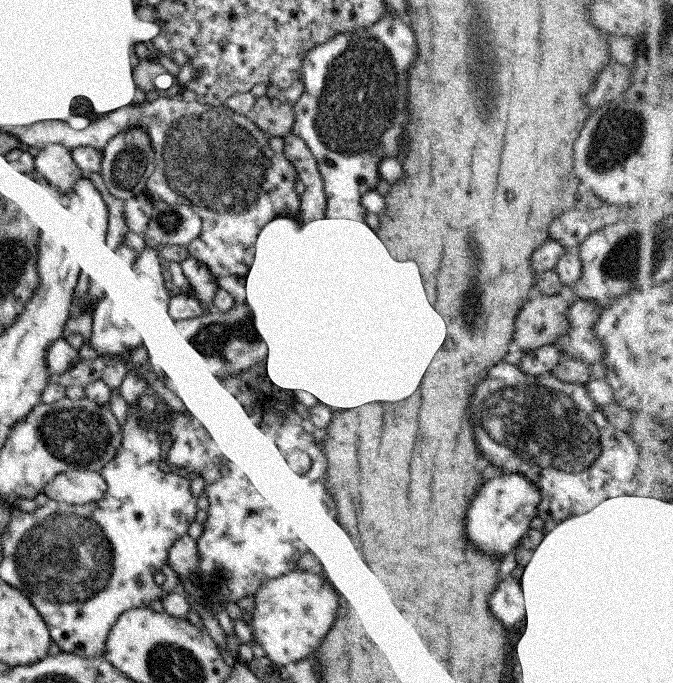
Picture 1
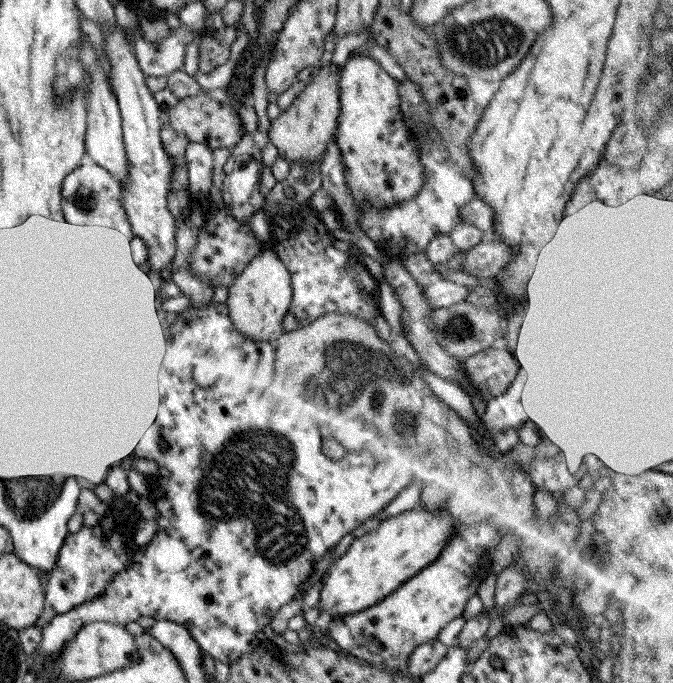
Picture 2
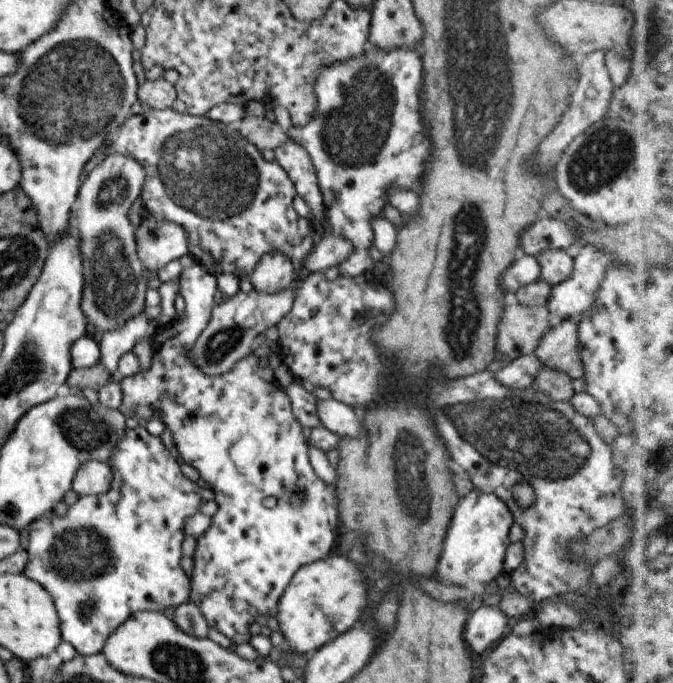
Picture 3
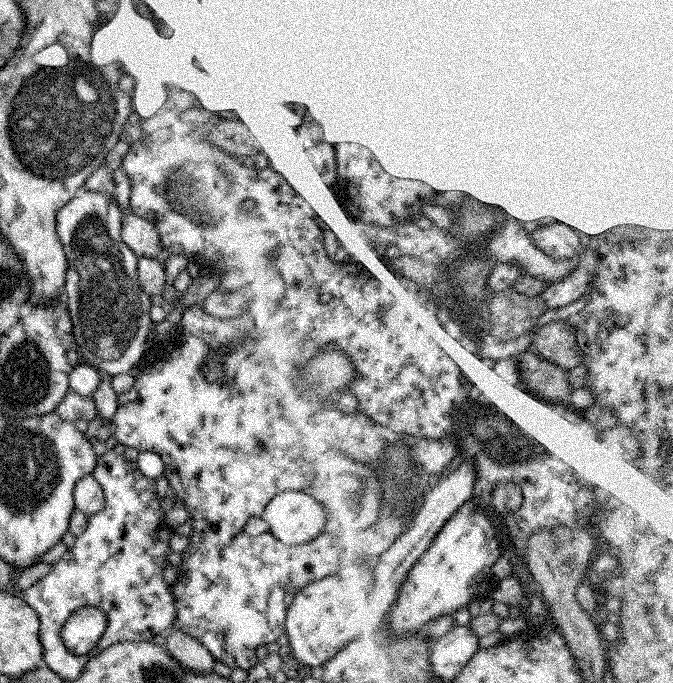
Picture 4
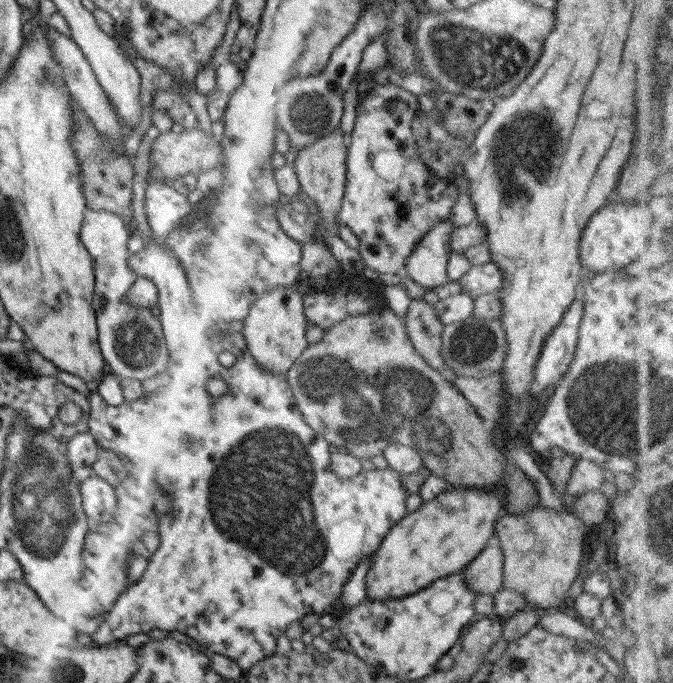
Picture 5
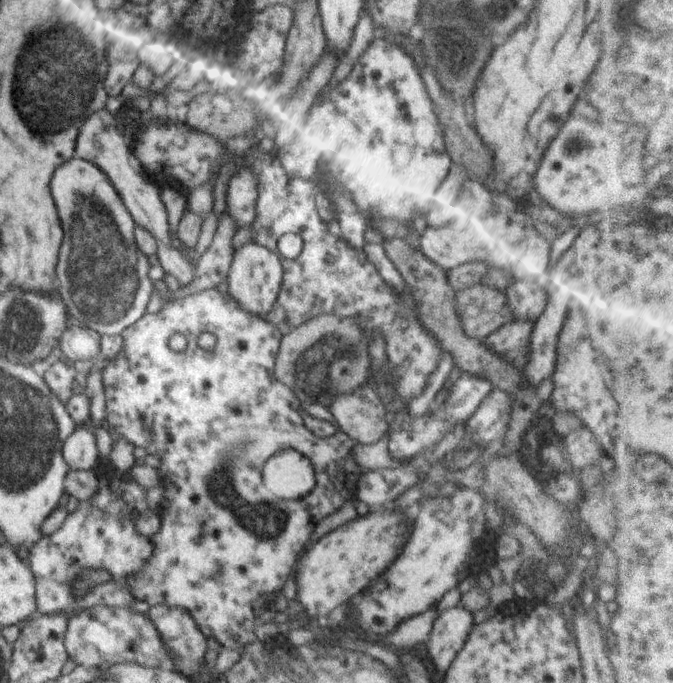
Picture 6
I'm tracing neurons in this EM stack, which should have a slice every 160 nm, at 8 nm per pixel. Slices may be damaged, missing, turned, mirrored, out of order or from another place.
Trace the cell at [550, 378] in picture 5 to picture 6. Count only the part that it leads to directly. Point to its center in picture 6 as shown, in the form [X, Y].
[527, 303]

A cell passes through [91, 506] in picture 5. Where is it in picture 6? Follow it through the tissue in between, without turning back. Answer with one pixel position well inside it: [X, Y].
[80, 449]

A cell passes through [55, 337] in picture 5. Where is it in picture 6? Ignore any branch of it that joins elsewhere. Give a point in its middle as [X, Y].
[21, 92]

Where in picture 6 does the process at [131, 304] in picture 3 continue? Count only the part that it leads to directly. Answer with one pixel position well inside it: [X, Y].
[102, 279]

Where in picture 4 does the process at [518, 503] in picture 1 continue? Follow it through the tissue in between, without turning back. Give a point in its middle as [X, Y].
[457, 568]

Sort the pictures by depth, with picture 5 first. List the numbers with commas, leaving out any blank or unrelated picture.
5, 2, 6, 4, 3, 1

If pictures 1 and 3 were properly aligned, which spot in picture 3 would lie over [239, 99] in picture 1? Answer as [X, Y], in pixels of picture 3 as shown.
[229, 108]

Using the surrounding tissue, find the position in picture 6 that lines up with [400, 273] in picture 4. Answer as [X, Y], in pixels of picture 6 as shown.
[383, 257]

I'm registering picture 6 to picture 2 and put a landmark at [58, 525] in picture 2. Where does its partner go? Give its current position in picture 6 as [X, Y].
[50, 519]

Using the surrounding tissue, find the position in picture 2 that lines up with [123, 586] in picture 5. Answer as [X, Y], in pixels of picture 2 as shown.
[112, 575]

